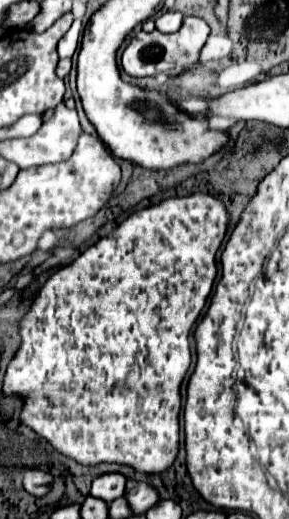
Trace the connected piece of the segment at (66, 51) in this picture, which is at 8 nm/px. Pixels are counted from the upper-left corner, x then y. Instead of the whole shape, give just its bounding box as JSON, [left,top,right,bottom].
[59,19,81,58]

